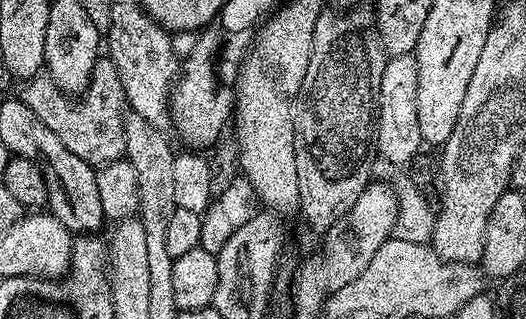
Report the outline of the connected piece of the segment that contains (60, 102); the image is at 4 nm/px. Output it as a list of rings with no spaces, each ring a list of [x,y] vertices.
[[[104,56],[97,61],[90,84],[78,100],[60,91],[47,76],[27,79],[23,86],[24,91],[18,94],[20,101],[25,102],[30,112],[34,112],[34,116],[38,116],[38,120],[42,120],[42,124],[46,124],[46,128],[50,128],[74,156],[93,168],[104,167],[125,157],[126,99],[122,76],[118,76],[118,68],[114,68],[111,58]]]

